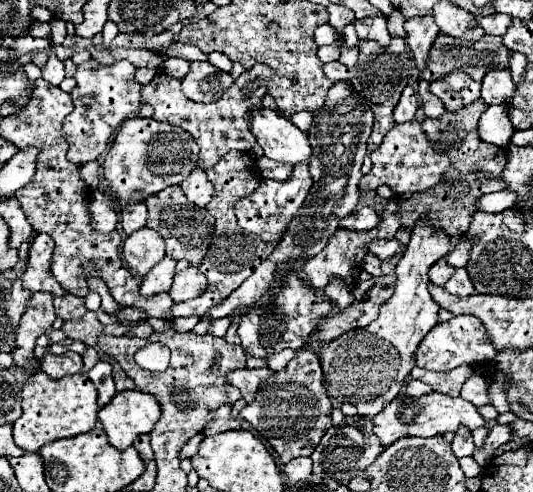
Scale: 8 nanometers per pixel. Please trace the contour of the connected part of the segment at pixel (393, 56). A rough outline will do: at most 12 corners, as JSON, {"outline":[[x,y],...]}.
{"outline":[[405,41],[359,43],[359,63],[325,63],[351,83],[375,113],[369,153],[395,127],[393,109],[415,63]]}

